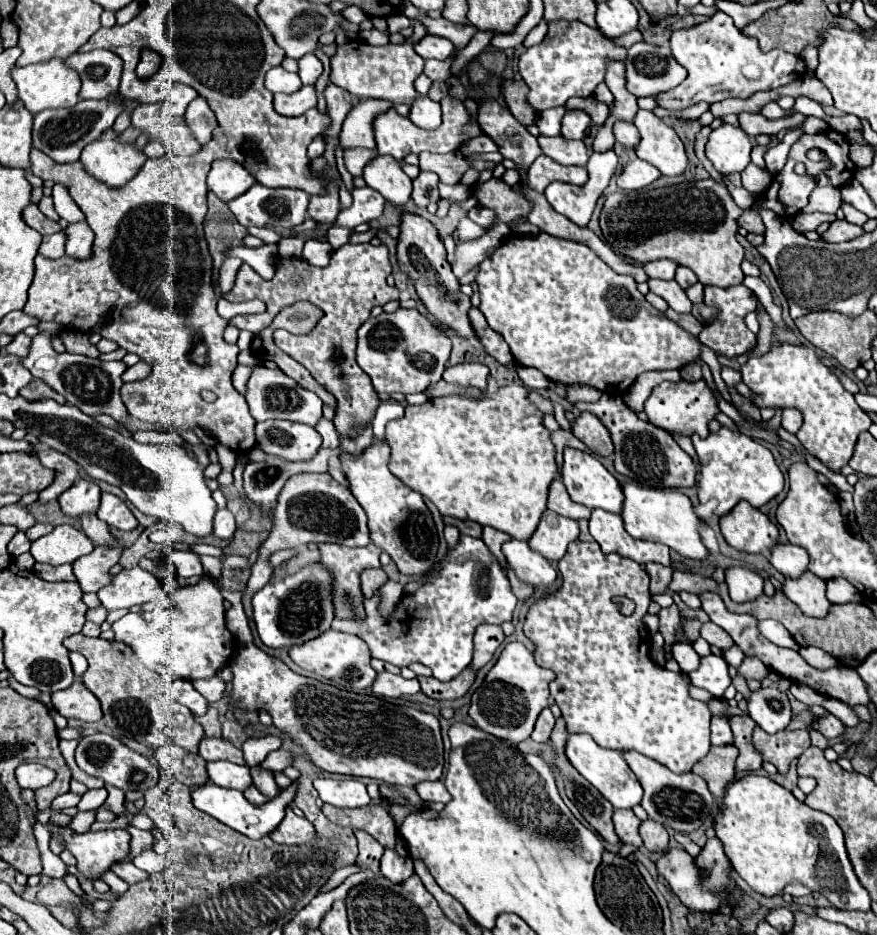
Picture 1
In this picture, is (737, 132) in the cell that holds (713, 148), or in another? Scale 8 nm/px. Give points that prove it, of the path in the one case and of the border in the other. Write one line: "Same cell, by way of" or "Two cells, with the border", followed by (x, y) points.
Same cell, by way of (728, 148)

